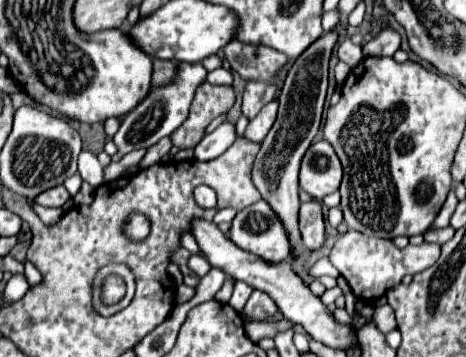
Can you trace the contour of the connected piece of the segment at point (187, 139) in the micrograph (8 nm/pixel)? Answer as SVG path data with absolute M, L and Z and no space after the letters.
M203 81L197 87L197 93L193 97L193 105L189 109L189 117L185 123L175 129L169 139L173 141L173 147L179 149L193 149L205 135L207 125L221 113L227 113L231 105L235 103L235 91L229 85L211 85Z

